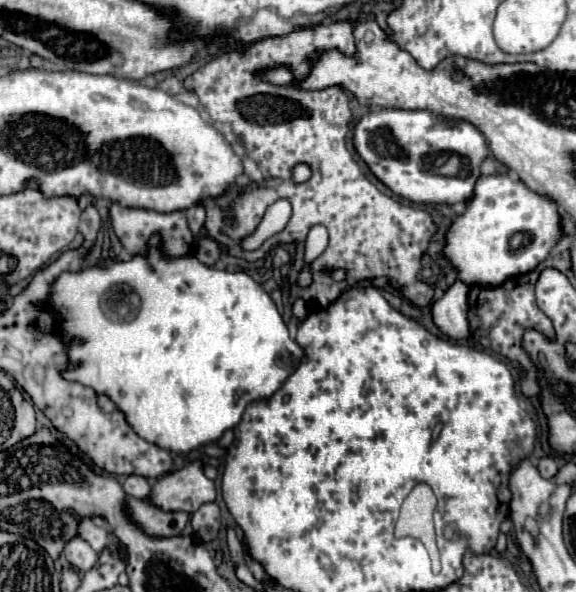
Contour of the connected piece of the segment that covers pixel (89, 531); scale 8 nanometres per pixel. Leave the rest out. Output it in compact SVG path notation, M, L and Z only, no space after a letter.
M79 518L79 528L77 528L79 536L89 542L89 546L95 550L95 552L101 552L105 546L113 544L115 538L109 536L109 530L107 528L99 528L93 524L91 518Z

